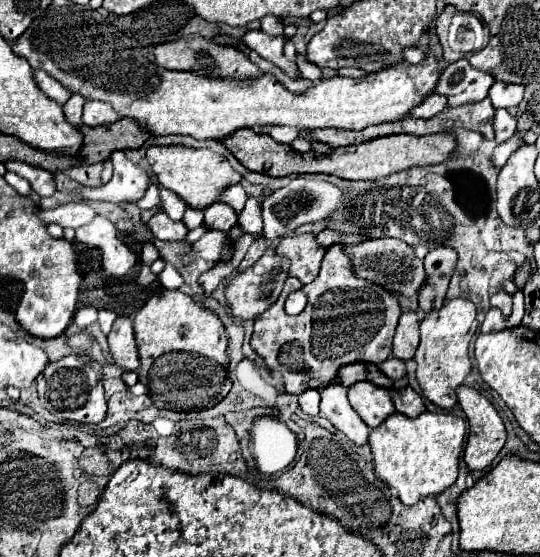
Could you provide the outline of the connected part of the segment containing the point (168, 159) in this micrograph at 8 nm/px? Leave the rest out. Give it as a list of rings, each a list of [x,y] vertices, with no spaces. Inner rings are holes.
[[[149,146],[147,162],[155,172],[157,184],[179,194],[189,206],[205,208],[217,202],[217,196],[223,188],[237,184],[241,174],[233,170],[233,166],[225,160],[225,156],[215,154],[209,148],[187,148],[187,146]]]

